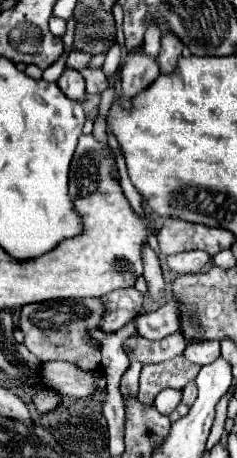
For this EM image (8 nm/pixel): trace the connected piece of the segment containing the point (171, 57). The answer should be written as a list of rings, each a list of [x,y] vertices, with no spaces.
[[[166,32],[162,36],[162,48],[160,48],[160,54],[158,54],[158,66],[160,66],[160,72],[162,74],[170,74],[174,72],[174,68],[178,66],[178,58],[182,54],[182,42],[178,42],[174,38],[174,34]]]

